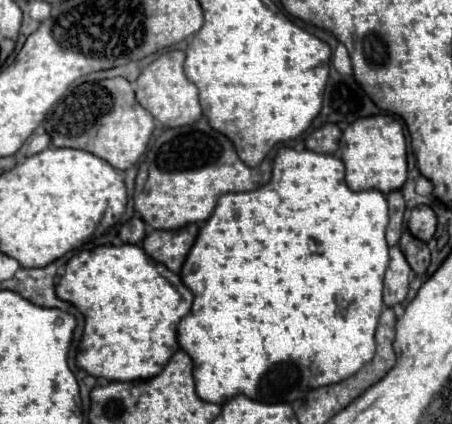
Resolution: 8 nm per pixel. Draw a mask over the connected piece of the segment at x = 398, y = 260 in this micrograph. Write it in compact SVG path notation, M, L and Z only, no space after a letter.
M391 247L391 263L385 273L385 291L383 291L383 301L387 307L393 307L407 297L409 277L411 277L411 267L405 255L401 253L399 247Z

